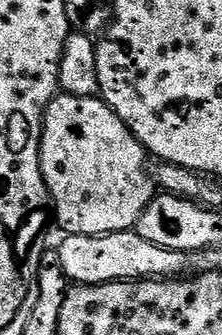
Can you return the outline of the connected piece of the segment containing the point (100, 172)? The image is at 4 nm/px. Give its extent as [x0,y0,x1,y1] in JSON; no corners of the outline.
[40,93,154,235]

